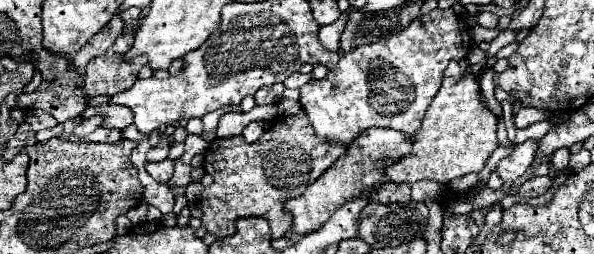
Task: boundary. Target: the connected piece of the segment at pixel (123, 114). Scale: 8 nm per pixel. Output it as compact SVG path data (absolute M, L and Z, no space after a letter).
M98 105L98 107L88 107L84 111L86 117L92 117L92 115L102 115L104 117L104 123L102 127L106 129L116 129L116 131L122 131L126 129L132 121L134 121L134 113L130 113L130 109L126 109L124 105Z

